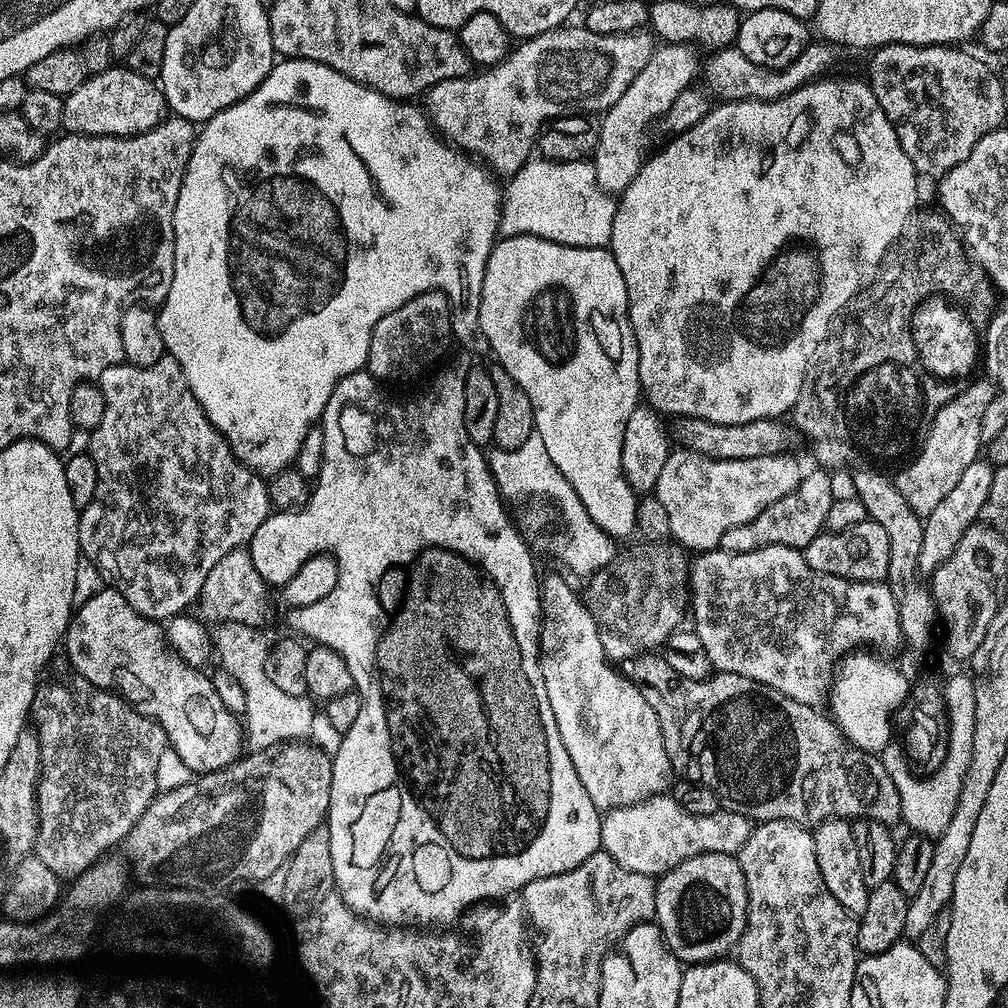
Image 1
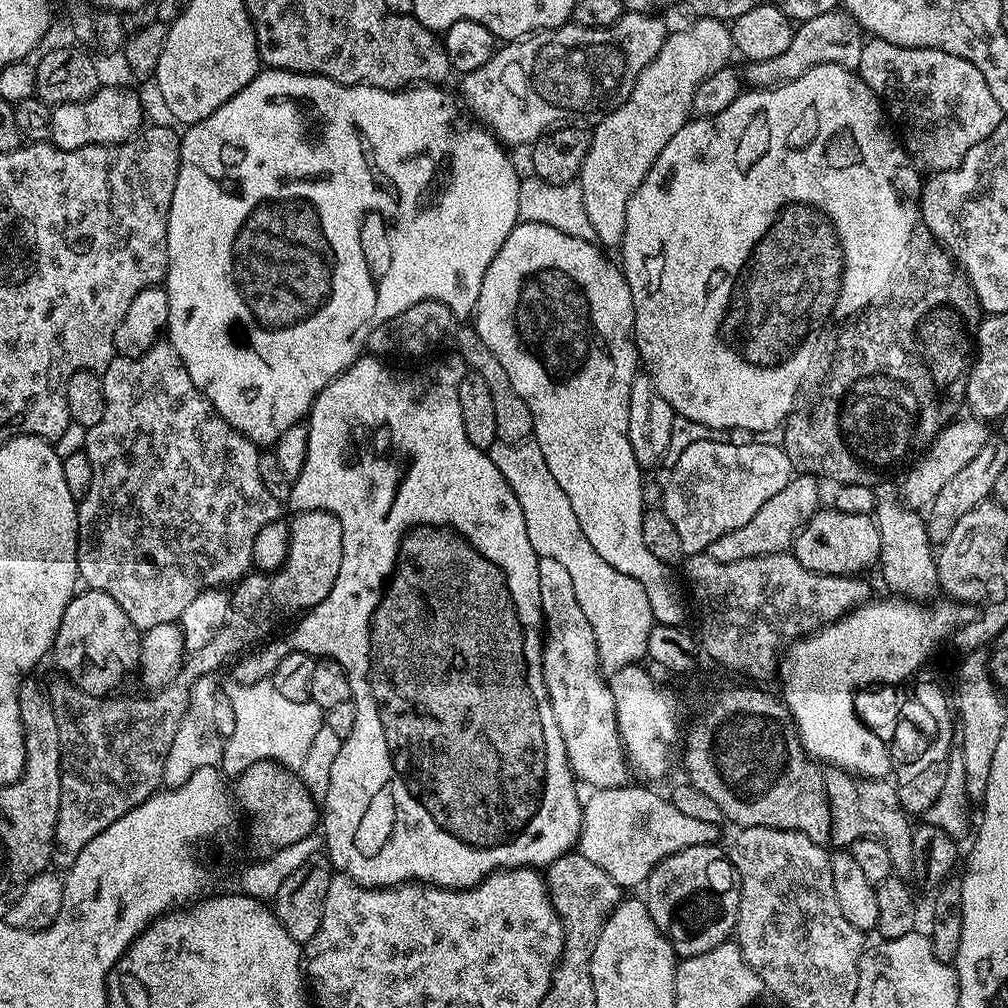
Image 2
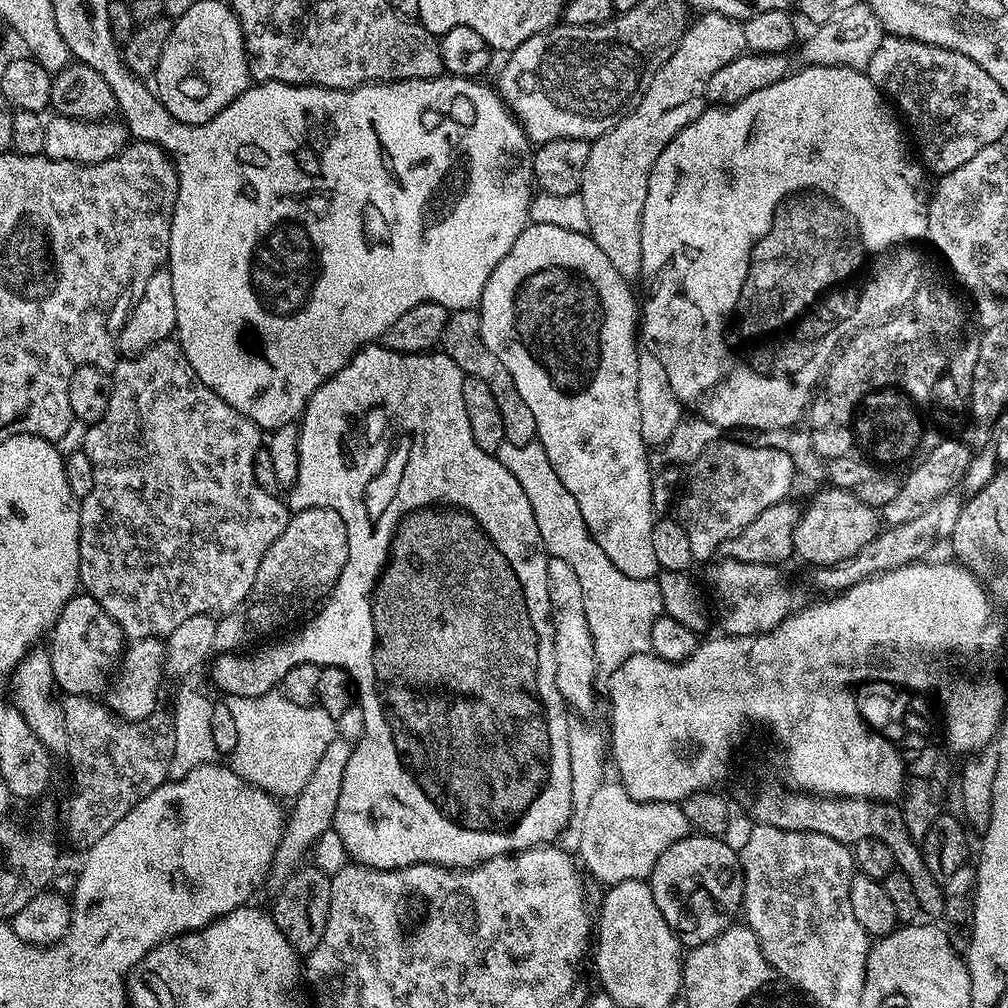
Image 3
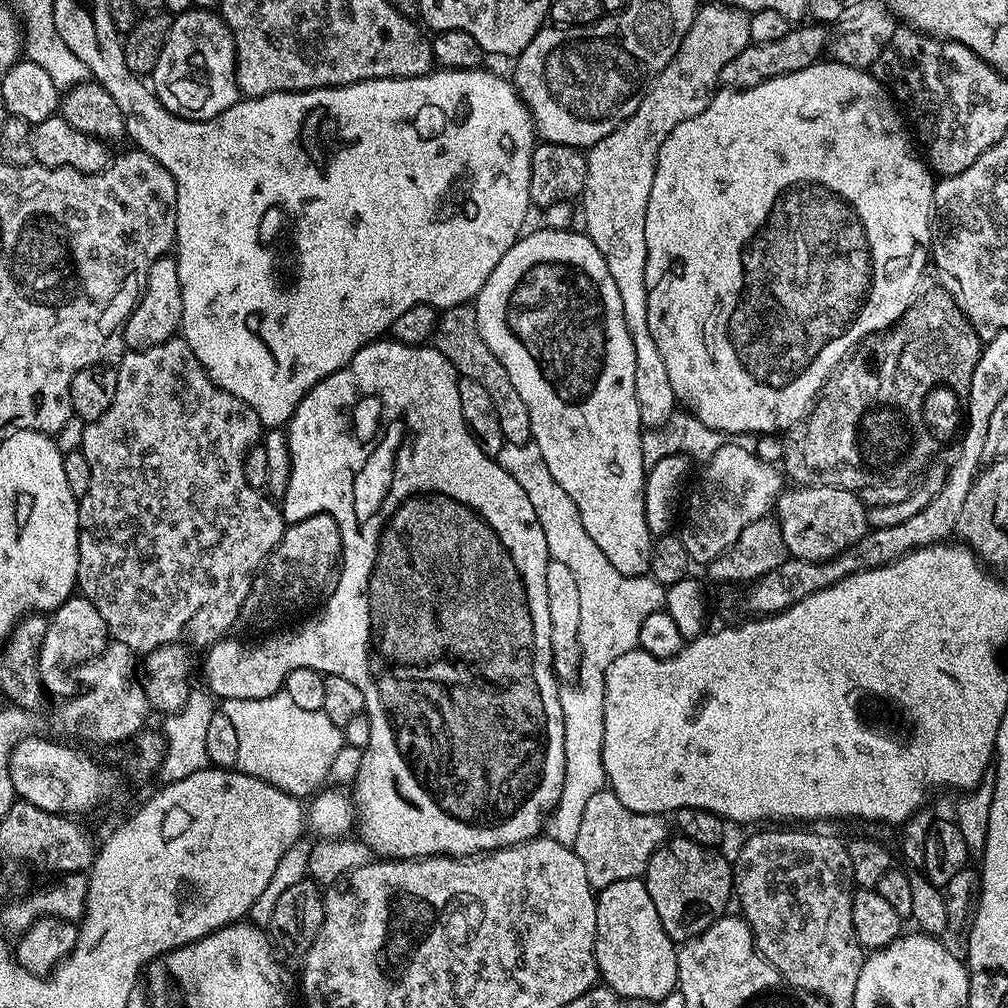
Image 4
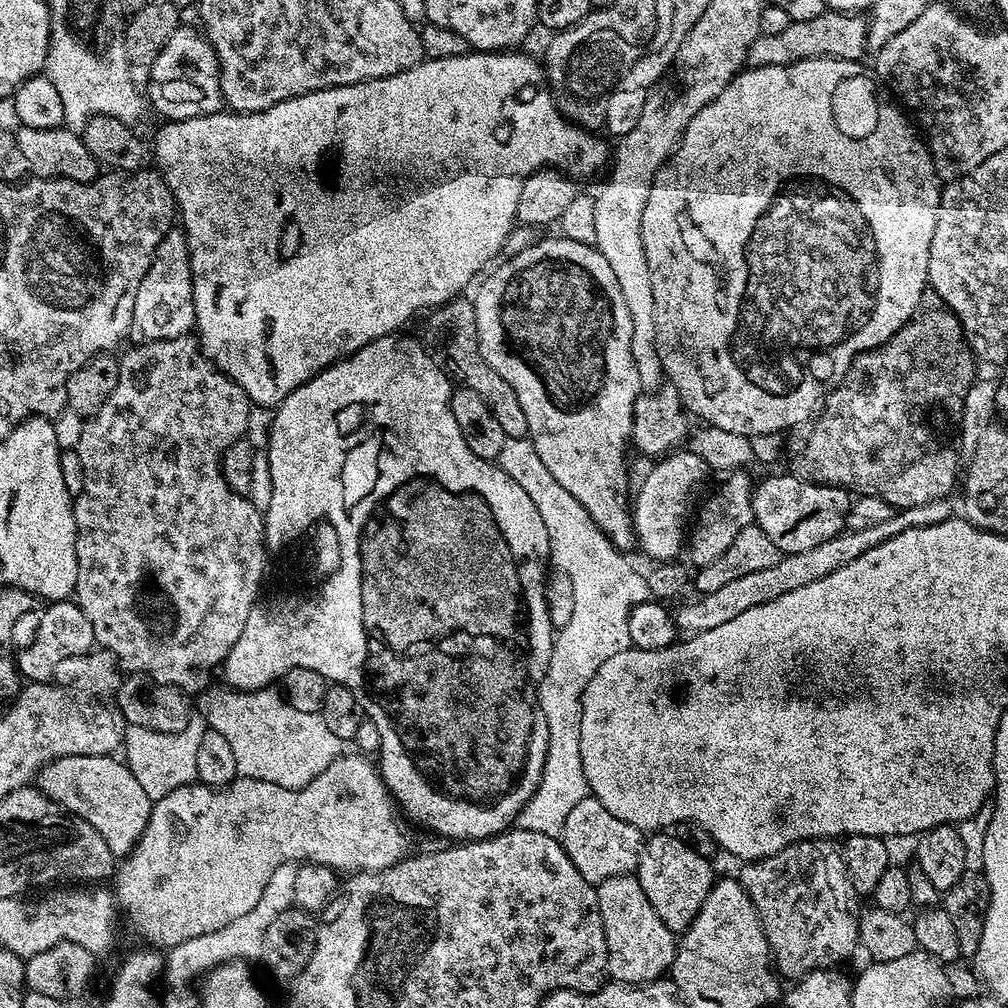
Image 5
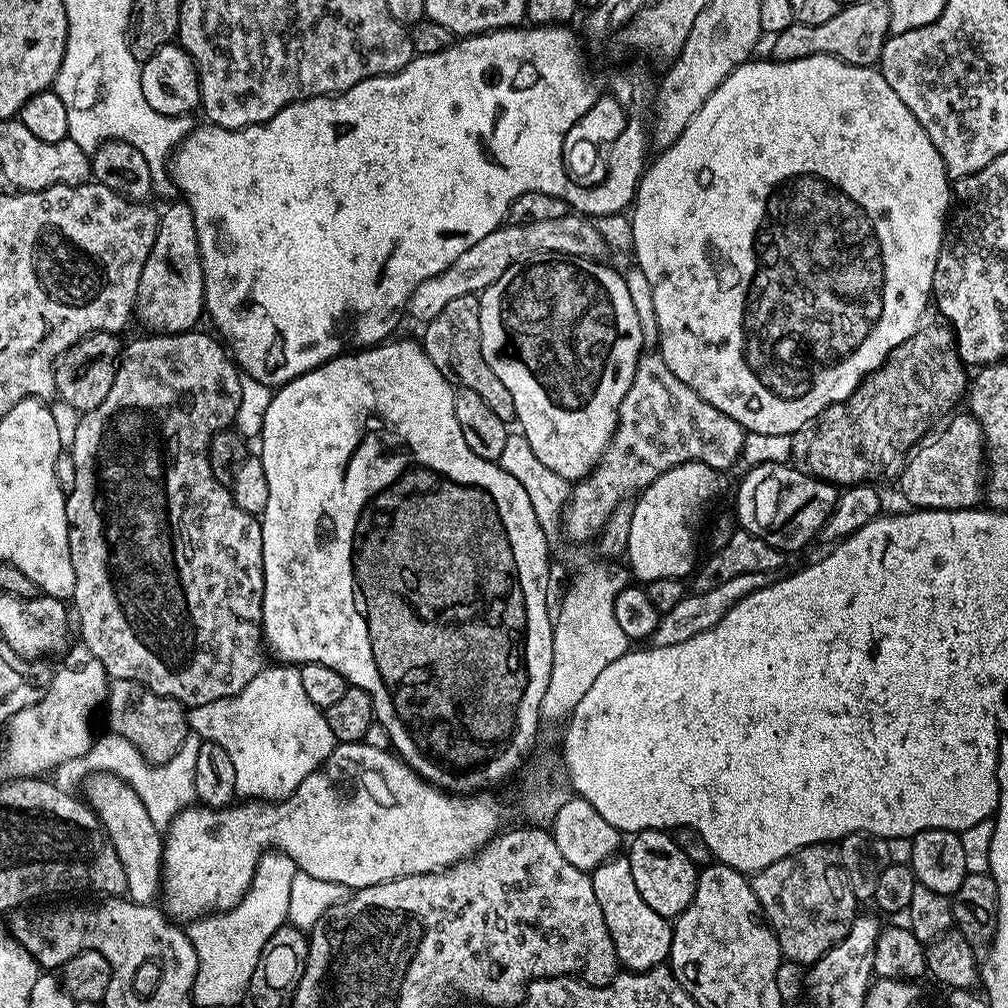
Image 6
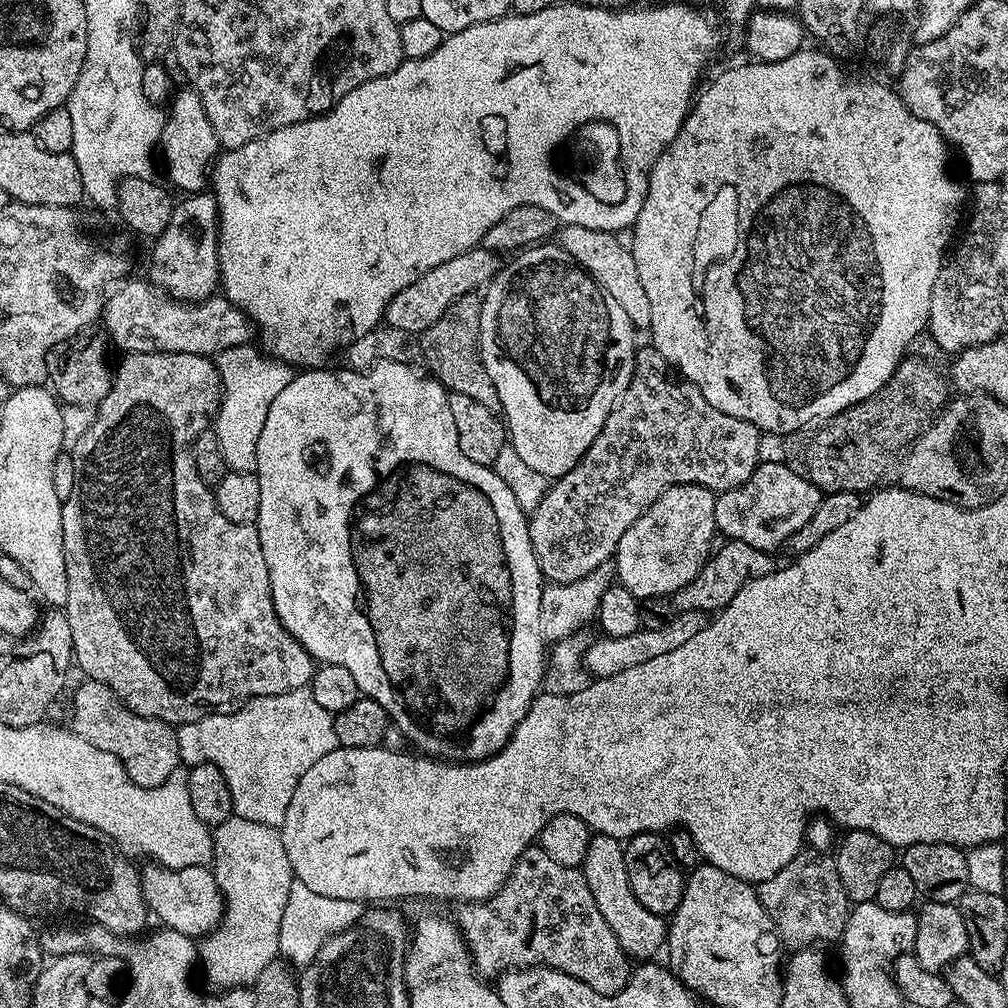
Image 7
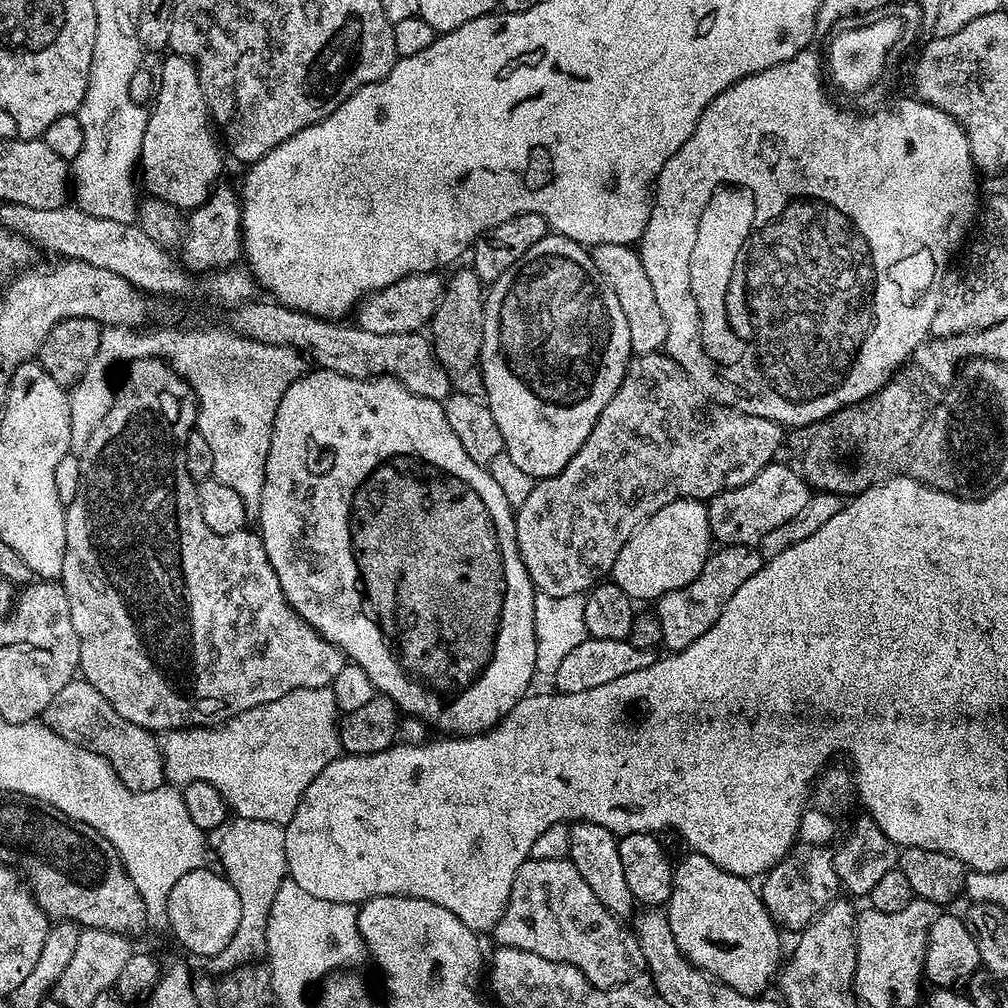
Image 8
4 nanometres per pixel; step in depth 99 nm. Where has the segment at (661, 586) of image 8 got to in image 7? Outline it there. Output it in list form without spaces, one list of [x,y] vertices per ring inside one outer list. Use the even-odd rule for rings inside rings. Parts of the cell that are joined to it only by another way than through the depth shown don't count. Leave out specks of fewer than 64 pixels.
[[[679,484],[670,486],[652,503],[622,534],[622,542],[618,542],[614,563],[616,565],[616,580],[630,594],[634,594],[639,601],[655,596],[675,597],[682,586],[686,586],[702,570],[704,563],[708,561],[710,553],[713,551],[712,535],[717,535],[718,529],[714,510],[716,509],[717,493],[710,491],[709,488],[703,488],[700,484]]]

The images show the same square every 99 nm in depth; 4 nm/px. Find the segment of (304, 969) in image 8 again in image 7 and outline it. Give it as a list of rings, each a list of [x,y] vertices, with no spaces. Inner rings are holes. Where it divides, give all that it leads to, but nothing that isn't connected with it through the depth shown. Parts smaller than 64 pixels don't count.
[[[295,879],[282,915],[279,955],[289,965],[303,970],[310,962],[314,962],[318,950],[322,950],[329,936],[336,936],[357,924],[365,911],[365,905],[359,900],[326,898],[326,894],[314,894],[310,886]]]

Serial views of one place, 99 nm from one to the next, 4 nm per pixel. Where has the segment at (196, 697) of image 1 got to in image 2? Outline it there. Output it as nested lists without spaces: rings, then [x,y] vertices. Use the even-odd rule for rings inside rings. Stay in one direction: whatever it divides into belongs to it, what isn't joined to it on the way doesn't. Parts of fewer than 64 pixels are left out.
[[[84,590],[72,597],[66,606],[66,614],[62,614],[62,622],[58,626],[56,640],[52,644],[51,655],[56,656],[56,664],[61,668],[63,675],[71,680],[73,684],[91,696],[107,697],[116,688],[116,683],[123,678],[127,672],[135,673],[140,663],[142,651],[142,636],[130,622],[126,610],[110,598],[110,594],[95,590]]]

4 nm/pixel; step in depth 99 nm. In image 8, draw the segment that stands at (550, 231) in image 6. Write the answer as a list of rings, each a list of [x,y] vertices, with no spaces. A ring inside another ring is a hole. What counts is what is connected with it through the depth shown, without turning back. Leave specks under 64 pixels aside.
[[[606,242],[595,245],[591,249],[594,266],[598,266],[598,274],[614,290],[614,298],[618,298],[618,306],[622,306],[622,314],[626,317],[626,327],[630,330],[630,346],[633,353],[645,356],[651,352],[659,352],[666,342],[666,318],[662,318],[662,310],[658,307],[658,298],[654,295],[654,286],[646,274],[646,266],[642,266],[639,251],[631,244],[615,244]],[[439,271],[419,272],[402,278],[370,296],[365,296],[355,309],[354,324],[362,330],[368,330],[370,334],[406,334],[427,329],[444,293],[445,283],[445,277]]]

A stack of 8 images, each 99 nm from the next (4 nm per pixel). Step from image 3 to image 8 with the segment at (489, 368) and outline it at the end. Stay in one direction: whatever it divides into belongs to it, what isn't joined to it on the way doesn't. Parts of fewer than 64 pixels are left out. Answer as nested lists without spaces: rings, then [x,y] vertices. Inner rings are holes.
[[[457,267],[451,277],[447,277],[444,293],[432,315],[430,343],[438,362],[452,382],[457,392],[474,396],[484,396],[484,375],[480,369],[480,347],[484,333],[485,285],[480,283],[478,274],[471,267]]]

